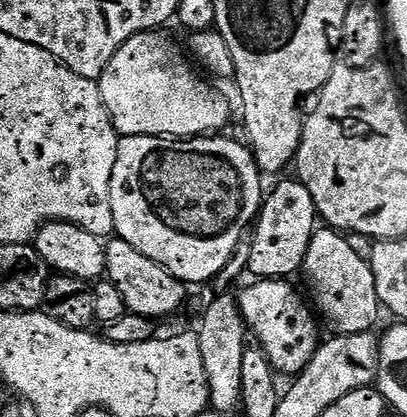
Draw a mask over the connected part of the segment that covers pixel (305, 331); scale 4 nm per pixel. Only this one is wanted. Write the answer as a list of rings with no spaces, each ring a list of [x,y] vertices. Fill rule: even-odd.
[[[261,278],[253,283],[257,284],[239,292],[239,303],[246,329],[252,335],[253,332],[257,335],[256,343],[267,354],[273,371],[282,377],[295,378],[309,365],[311,358],[318,350],[318,317],[315,315],[314,309],[307,303],[306,297],[304,295],[301,297],[289,285],[292,283],[288,279],[267,280]],[[304,299],[307,305],[305,305]]]

